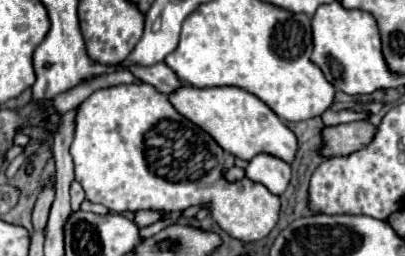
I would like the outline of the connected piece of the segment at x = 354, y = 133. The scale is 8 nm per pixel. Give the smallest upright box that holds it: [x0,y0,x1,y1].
[323,121,375,157]

